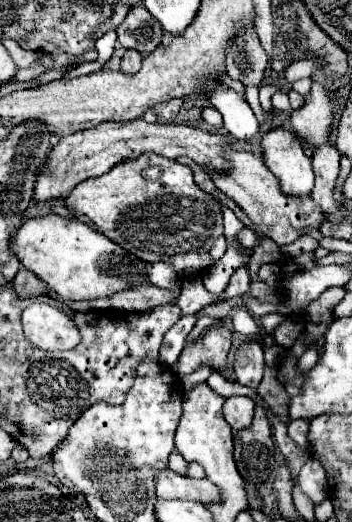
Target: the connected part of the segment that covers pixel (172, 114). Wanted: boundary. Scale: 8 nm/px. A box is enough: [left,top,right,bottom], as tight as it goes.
[153,99,183,123]

